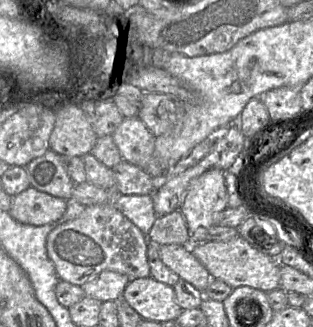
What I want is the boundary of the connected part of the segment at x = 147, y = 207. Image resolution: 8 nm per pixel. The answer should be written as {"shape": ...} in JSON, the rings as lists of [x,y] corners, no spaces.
{"shape":[[[117,195],[114,201],[115,206],[119,209],[131,222],[133,222],[146,236],[149,234],[157,215],[154,210],[152,195]]]}

